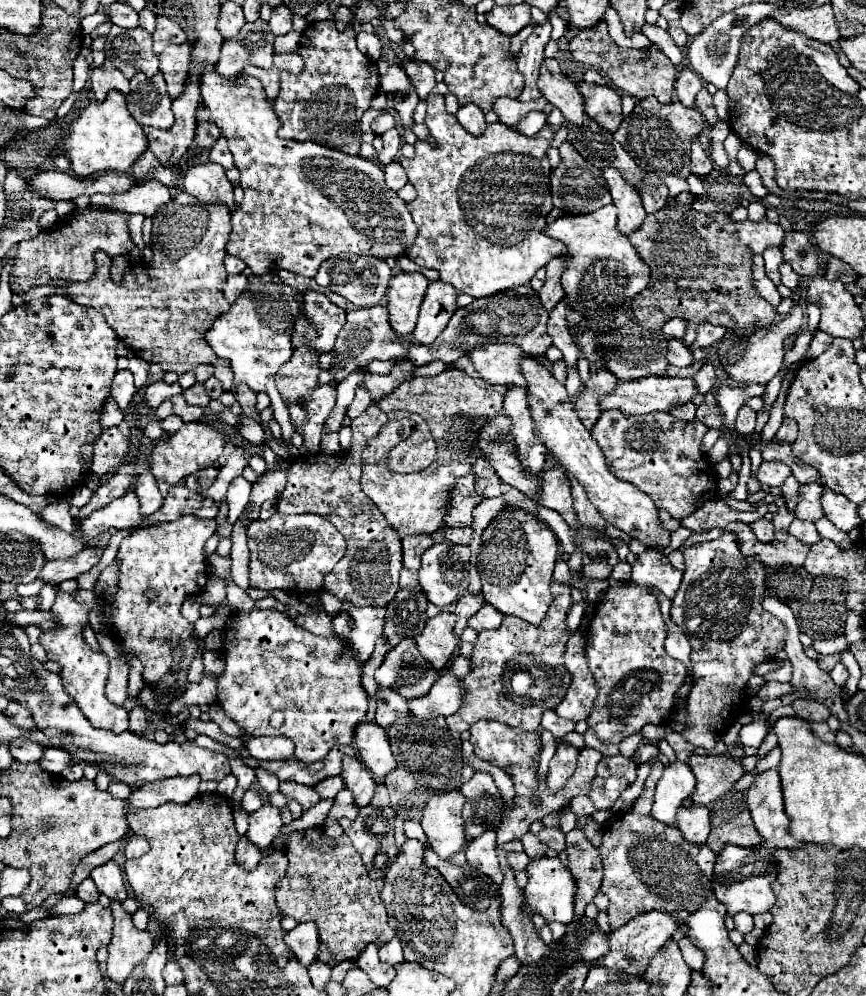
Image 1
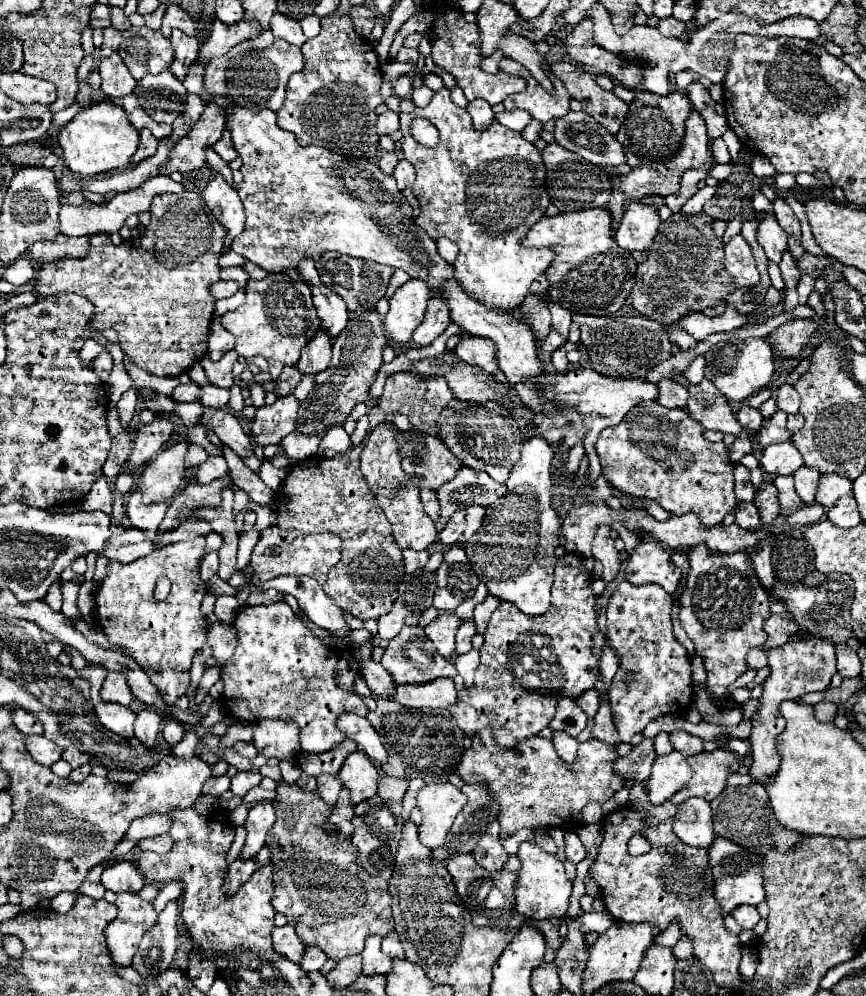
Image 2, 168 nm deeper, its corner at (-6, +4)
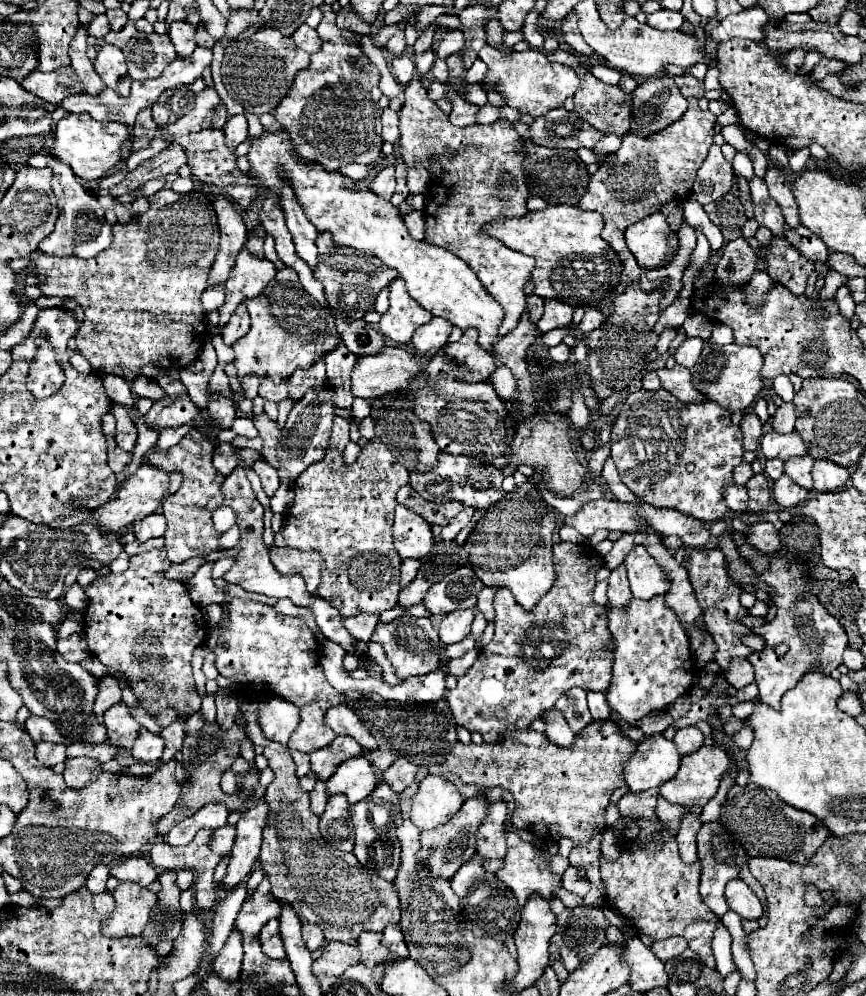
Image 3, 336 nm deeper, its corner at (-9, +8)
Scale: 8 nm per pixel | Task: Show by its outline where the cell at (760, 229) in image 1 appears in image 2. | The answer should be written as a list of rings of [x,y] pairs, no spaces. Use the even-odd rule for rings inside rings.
[[[741,233],[727,241],[723,265],[729,271],[729,275],[735,279],[737,287],[749,287],[760,281],[760,274],[755,259],[753,259],[753,253],[751,253],[751,247]]]

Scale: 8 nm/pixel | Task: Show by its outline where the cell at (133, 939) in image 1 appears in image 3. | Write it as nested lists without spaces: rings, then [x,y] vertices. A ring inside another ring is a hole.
[[[120,883],[114,891],[114,911],[102,923],[102,935],[106,937],[134,937],[142,935],[150,911],[156,905],[156,895],[146,887],[134,883]]]

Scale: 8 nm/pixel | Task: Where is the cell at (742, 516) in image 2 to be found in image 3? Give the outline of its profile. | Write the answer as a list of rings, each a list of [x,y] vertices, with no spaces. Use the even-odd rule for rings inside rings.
[[[728,485],[722,495],[726,497],[726,503],[728,503],[728,509],[734,511],[734,513],[744,513],[746,511],[746,503],[748,503],[748,495],[746,495],[746,489],[740,487],[740,485]]]

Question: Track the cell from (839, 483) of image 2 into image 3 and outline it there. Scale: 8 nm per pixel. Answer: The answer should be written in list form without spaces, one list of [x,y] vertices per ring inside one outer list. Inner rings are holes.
[[[820,457],[814,459],[812,481],[814,481],[816,491],[828,493],[828,491],[842,489],[848,479],[850,479],[850,471],[846,467],[840,467],[840,465],[826,461],[826,459],[820,459]]]

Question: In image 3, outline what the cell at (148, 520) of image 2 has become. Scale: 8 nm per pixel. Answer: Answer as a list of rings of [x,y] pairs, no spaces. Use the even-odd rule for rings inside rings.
[[[160,513],[144,517],[142,521],[138,521],[138,523],[132,525],[132,531],[134,531],[136,539],[142,541],[142,543],[148,541],[148,539],[152,539],[152,537],[162,537],[164,529],[166,529],[166,519]]]

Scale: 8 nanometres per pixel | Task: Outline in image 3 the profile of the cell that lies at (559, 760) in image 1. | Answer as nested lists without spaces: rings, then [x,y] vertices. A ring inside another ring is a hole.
[[[548,709],[546,713],[542,713],[542,719],[546,723],[546,737],[560,745],[560,747],[568,747],[574,741],[574,733],[568,727],[566,719],[562,717],[562,713],[558,713],[558,709]]]

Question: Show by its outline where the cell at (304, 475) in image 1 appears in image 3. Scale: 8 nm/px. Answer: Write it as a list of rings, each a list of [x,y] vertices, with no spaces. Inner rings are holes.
[[[374,437],[372,443],[368,443],[364,449],[360,451],[360,457],[354,465],[346,465],[342,461],[342,451],[340,449],[326,449],[326,457],[320,461],[320,463],[314,463],[310,465],[308,471],[304,471],[304,475],[300,475],[292,489],[294,489],[294,501],[292,501],[292,507],[288,509],[286,513],[286,527],[282,531],[288,547],[294,547],[294,549],[300,549],[300,551],[316,551],[316,553],[322,553],[322,559],[324,559],[324,567],[322,567],[322,581],[316,589],[318,597],[322,597],[324,601],[328,601],[330,605],[334,605],[344,617],[352,617],[352,615],[358,615],[358,613],[382,613],[386,609],[392,609],[398,601],[398,593],[400,593],[400,557],[392,545],[392,521],[394,521],[395,508],[397,506],[396,502],[396,493],[398,490],[405,486],[409,485],[410,476],[409,471],[401,465],[396,459],[392,456],[386,445],[380,443],[380,440],[377,437]]]

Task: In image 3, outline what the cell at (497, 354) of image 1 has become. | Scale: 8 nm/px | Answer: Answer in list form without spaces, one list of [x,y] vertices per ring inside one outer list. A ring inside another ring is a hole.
[[[468,329],[456,343],[448,343],[446,355],[454,361],[450,377],[464,383],[483,382],[496,370],[494,358],[478,345],[478,331]]]

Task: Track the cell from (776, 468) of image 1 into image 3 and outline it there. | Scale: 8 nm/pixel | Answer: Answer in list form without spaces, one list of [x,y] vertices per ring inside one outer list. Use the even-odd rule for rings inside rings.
[[[768,431],[762,435],[762,441],[760,441],[760,447],[762,447],[762,453],[766,459],[782,459],[786,461],[788,457],[794,457],[794,455],[806,455],[808,449],[802,441],[802,437],[792,431],[788,435],[780,435],[776,431]]]

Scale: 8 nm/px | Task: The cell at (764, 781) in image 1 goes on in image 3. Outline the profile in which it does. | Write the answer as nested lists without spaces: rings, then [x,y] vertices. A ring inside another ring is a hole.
[[[758,521],[746,531],[746,539],[748,545],[752,545],[754,549],[772,559],[770,567],[762,575],[758,575],[758,579],[768,585],[768,595],[776,605],[776,617],[762,627],[754,627],[754,633],[764,637],[766,649],[760,653],[750,653],[746,659],[754,667],[754,683],[760,689],[760,701],[768,703],[772,709],[780,709],[782,695],[788,689],[792,689],[802,679],[804,673],[818,667],[826,675],[830,675],[836,667],[842,665],[842,651],[848,647],[848,637],[844,627],[820,605],[816,595],[808,589],[810,575],[804,561],[778,555],[782,545],[778,531],[774,529],[772,523]],[[778,643],[790,645],[790,651],[782,657],[778,657],[772,649]]]

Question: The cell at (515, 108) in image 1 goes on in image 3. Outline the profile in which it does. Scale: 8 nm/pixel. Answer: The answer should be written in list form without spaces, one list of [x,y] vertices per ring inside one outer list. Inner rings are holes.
[[[486,45],[482,47],[482,53],[478,53],[478,59],[488,65],[484,83],[494,85],[494,89],[504,97],[504,103],[508,107],[514,107],[532,117],[544,115],[548,109],[562,107],[564,99],[572,97],[580,87],[580,79],[572,67],[562,63],[550,63],[546,55],[538,49],[526,49],[522,53],[504,55],[498,49]]]

